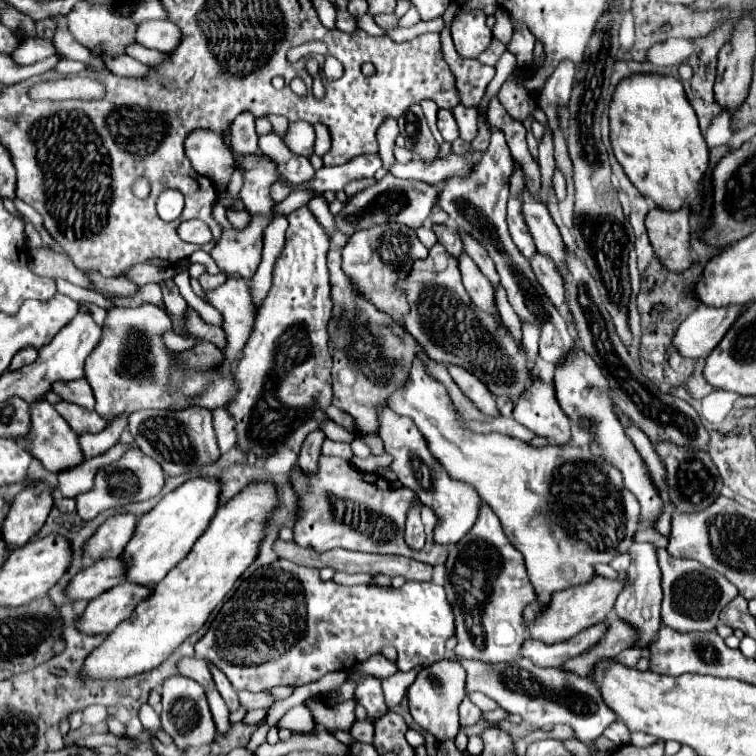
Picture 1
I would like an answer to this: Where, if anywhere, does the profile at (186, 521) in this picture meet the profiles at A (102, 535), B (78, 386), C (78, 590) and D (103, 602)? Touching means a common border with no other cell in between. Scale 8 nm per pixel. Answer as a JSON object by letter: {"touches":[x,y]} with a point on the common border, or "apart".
{"A":{"touches":[130,538]},"B":"apart","C":{"touches":[124,567]},"D":{"touches":[138,584]}}

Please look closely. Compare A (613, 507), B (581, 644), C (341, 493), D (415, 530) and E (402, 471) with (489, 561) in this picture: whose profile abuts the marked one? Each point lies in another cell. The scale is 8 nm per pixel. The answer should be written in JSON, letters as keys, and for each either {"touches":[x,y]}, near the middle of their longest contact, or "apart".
{"A":{"touches":[513,546]},"B":{"touches":[521,645]},"C":{"touches":[447,555]},"D":"apart","E":{"touches":[469,529]}}

